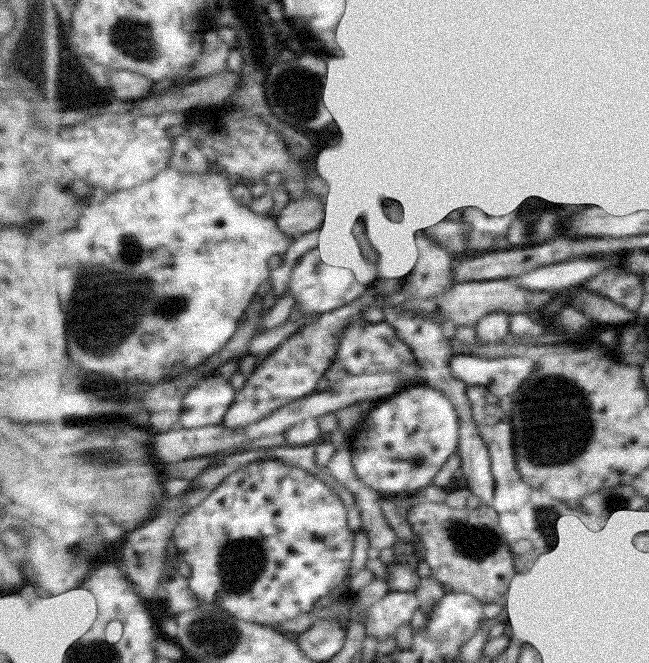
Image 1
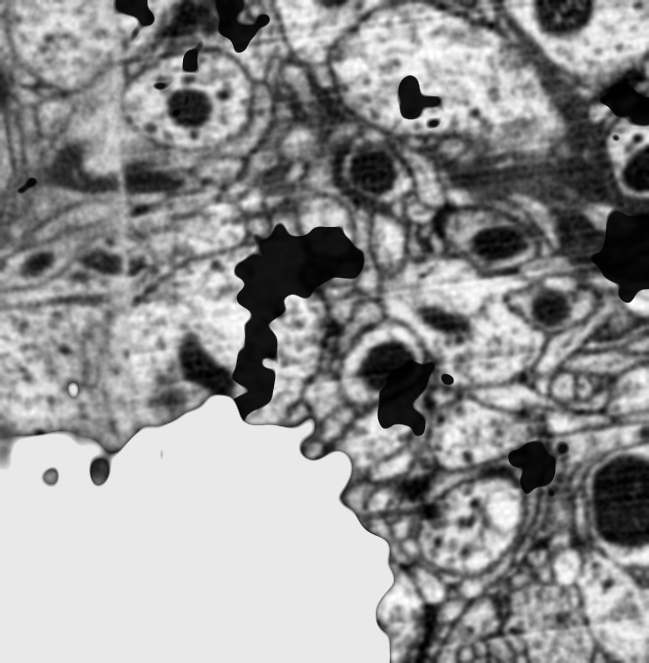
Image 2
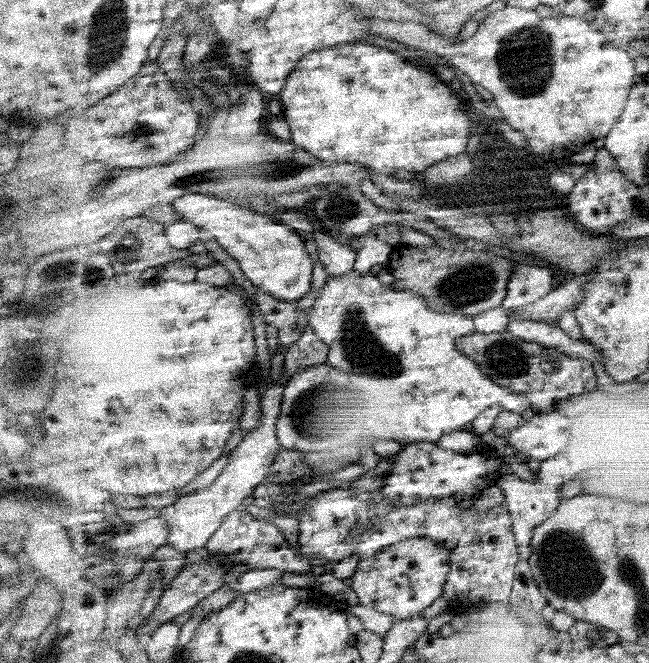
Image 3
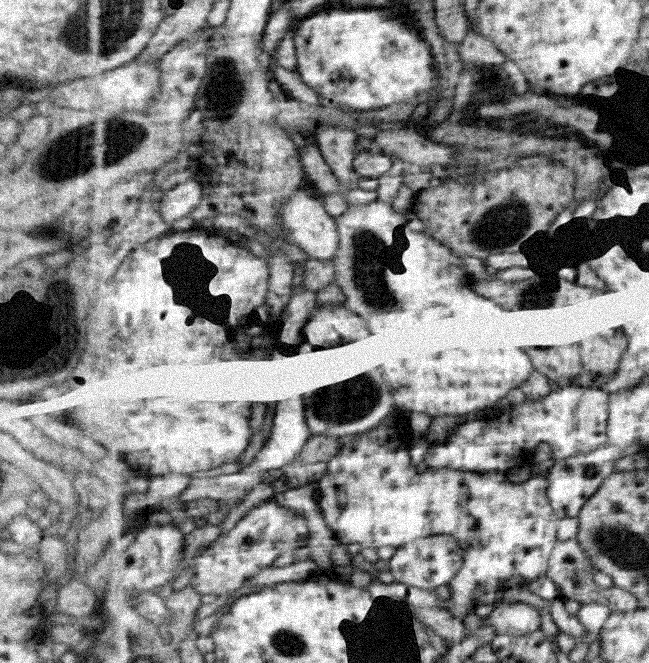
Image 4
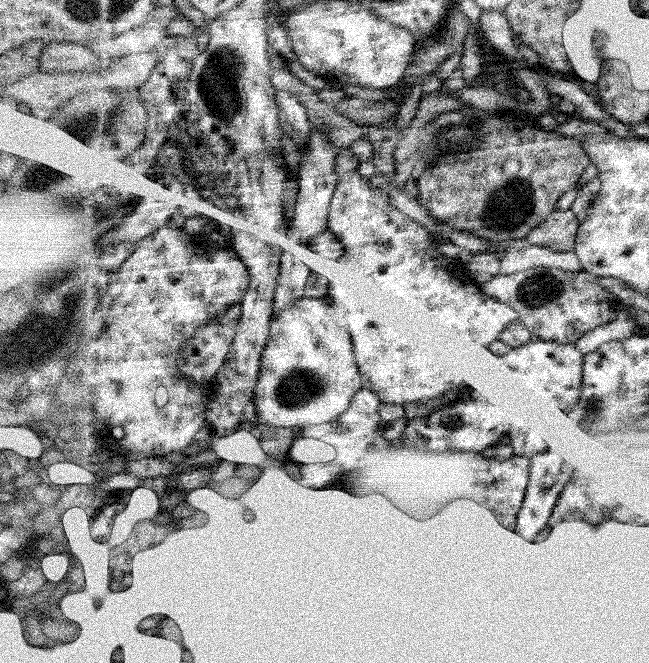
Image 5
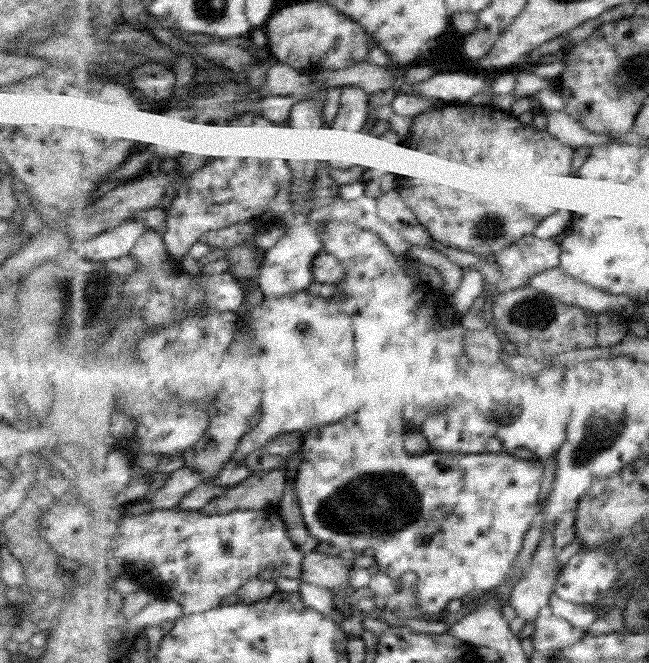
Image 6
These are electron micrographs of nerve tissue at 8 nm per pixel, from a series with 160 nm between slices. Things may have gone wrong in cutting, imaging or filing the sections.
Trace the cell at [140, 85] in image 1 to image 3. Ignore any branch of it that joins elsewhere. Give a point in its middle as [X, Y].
[273, 257]

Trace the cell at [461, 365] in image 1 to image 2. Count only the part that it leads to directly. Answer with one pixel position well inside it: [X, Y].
[573, 449]

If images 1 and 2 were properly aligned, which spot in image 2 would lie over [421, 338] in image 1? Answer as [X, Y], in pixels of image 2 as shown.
[496, 412]

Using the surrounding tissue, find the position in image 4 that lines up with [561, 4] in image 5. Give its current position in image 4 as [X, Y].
[550, 17]

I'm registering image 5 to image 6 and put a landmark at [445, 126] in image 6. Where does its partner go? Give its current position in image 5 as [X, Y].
[461, 129]

